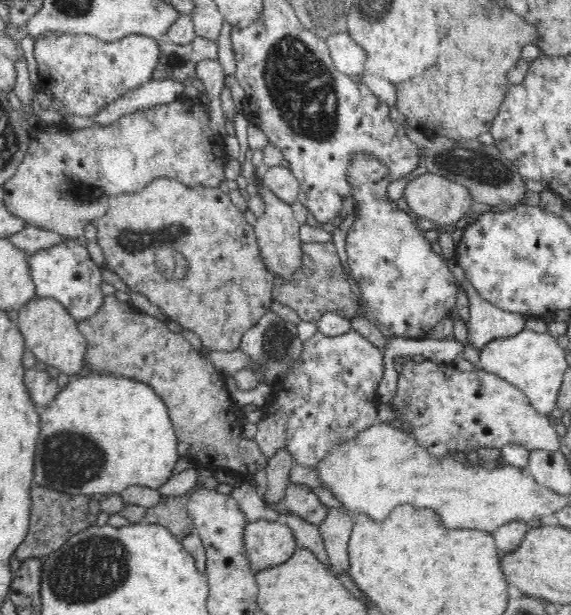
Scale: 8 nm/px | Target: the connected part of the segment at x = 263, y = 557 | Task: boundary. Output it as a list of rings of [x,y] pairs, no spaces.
[[[261,519],[245,524],[242,544],[250,570],[255,573],[283,564],[297,548],[291,529],[283,520],[268,522]]]

